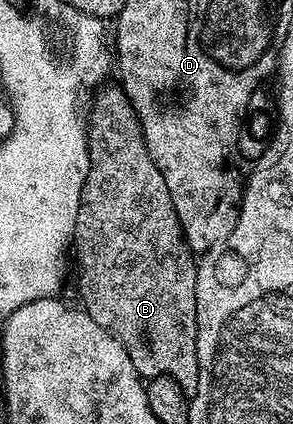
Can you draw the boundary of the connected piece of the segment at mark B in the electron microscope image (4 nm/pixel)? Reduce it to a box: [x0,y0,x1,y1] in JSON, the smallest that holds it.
[72,83,199,399]

